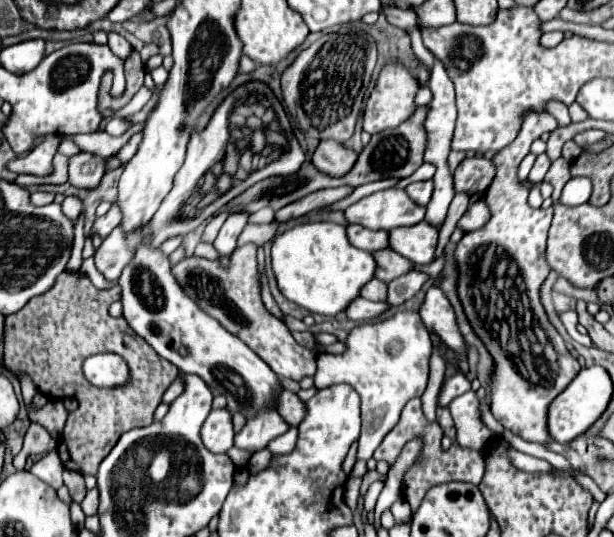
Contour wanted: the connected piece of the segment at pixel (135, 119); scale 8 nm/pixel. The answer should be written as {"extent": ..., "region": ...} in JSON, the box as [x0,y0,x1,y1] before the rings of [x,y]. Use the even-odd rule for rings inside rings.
{"extent":[127,86,163,123],"region":[[[157,86],[153,92],[153,95],[150,99],[150,101],[144,106],[144,108],[131,116],[128,116],[127,119],[132,123],[138,123],[140,121],[145,121],[149,112],[153,110],[155,107],[155,104],[157,104],[157,100],[159,99],[159,90],[161,90],[163,86]]]}

